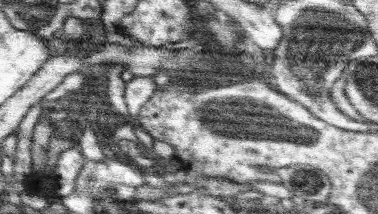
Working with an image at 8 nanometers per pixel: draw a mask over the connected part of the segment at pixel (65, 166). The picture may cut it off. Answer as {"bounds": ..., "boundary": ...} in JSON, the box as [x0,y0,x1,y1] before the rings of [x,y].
{"bounds":[53,147,85,197],"boundary":[[[79,147],[69,148],[59,156],[57,166],[53,170],[57,184],[56,192],[59,196],[66,197],[75,191],[77,178],[85,160]]]}

